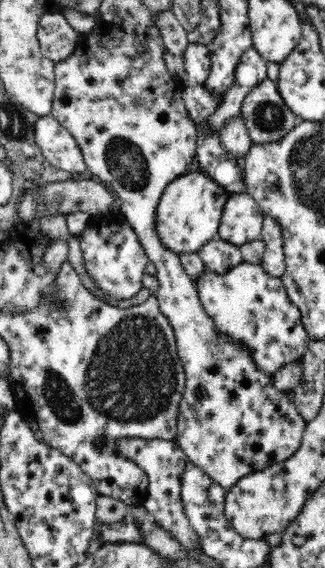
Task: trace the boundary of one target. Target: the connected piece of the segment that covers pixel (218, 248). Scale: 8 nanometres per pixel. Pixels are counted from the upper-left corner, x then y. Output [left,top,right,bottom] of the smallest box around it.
[197,236,243,274]

